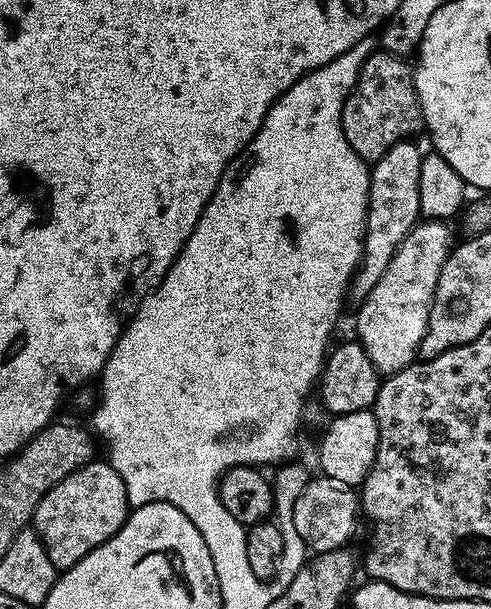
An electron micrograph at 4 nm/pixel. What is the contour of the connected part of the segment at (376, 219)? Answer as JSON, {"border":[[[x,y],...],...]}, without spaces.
{"border":[[[404,141],[393,145],[385,157],[381,157],[370,168],[371,184],[367,198],[367,224],[363,234],[363,256],[359,258],[359,268],[351,276],[351,285],[347,289],[346,302],[352,305],[364,303],[373,293],[381,273],[389,269],[389,261],[399,247],[399,240],[415,228],[420,222],[421,205],[421,161],[424,152],[419,151],[415,141]]]}

